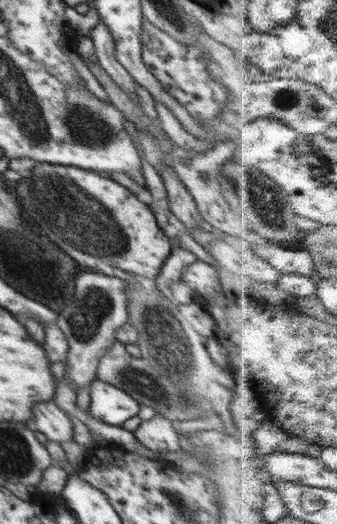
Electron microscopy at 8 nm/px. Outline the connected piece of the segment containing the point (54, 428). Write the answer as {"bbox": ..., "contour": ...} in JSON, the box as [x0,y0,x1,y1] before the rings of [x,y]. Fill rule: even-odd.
{"bbox":[33,400,73,442],"contour":[[[51,400],[33,406],[34,430],[42,432],[49,440],[65,442],[72,440],[73,423],[64,410],[59,410]]]}

